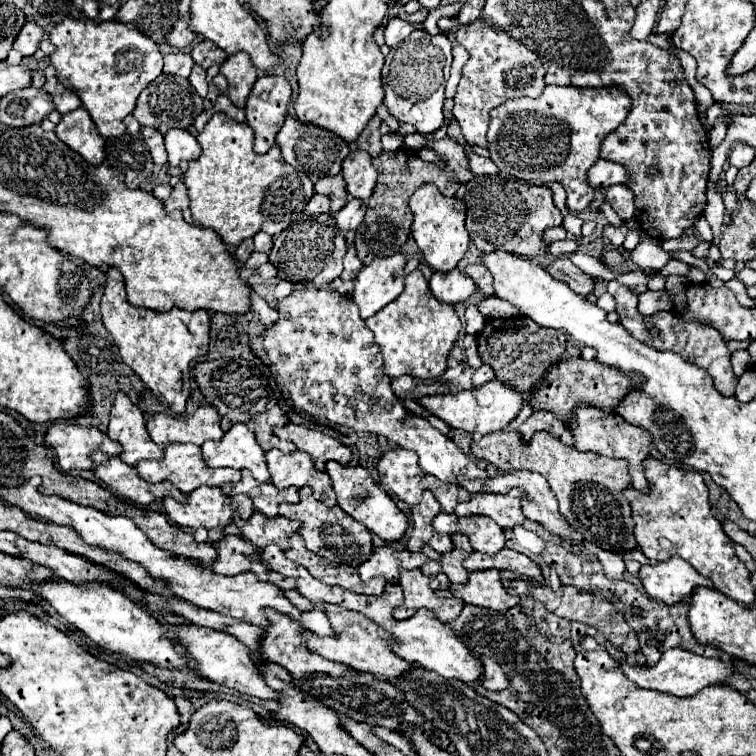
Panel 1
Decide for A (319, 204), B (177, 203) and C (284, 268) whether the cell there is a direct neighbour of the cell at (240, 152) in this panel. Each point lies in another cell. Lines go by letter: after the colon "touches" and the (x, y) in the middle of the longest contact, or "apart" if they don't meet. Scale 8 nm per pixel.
A: touches (307, 203)
B: touches (187, 194)
C: touches (289, 225)

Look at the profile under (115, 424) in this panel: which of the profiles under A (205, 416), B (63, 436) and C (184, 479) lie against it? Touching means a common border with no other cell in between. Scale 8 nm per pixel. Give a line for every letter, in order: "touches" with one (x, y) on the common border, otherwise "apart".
A: touches (149, 435)
B: touches (114, 441)
C: touches (151, 459)

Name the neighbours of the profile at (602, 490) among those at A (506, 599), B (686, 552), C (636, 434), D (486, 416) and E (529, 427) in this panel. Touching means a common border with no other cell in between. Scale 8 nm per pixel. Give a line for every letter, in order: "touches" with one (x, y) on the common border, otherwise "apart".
A: apart
B: touches (630, 514)
C: touches (609, 457)
D: touches (488, 433)
E: touches (535, 433)

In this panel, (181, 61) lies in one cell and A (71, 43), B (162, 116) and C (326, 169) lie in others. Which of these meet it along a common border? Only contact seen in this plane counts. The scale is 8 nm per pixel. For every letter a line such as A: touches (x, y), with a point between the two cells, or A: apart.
A: touches (163, 62)
B: touches (174, 75)
C: apart

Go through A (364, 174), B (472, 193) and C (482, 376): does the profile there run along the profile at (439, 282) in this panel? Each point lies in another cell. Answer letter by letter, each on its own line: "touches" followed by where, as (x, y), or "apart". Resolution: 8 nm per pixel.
A: apart
B: apart
C: apart

